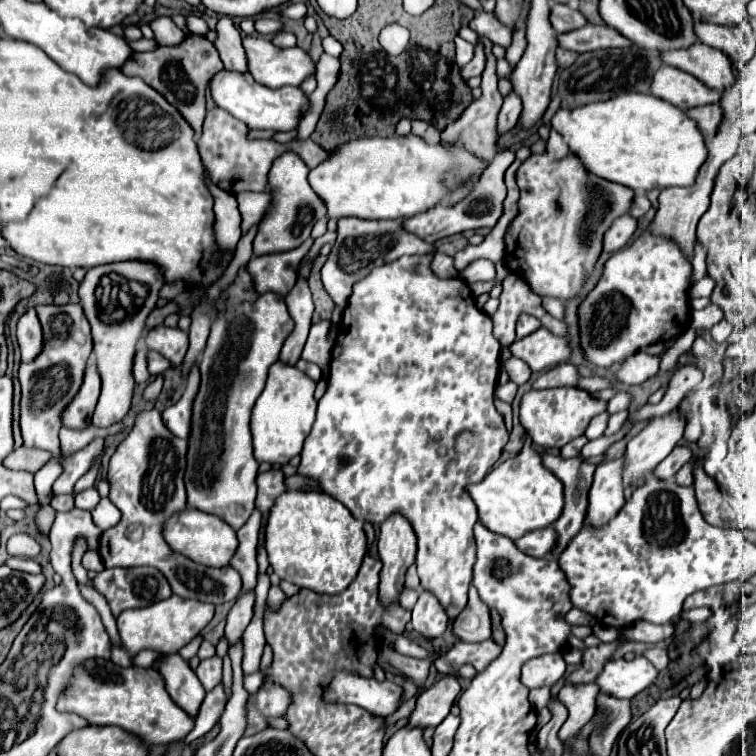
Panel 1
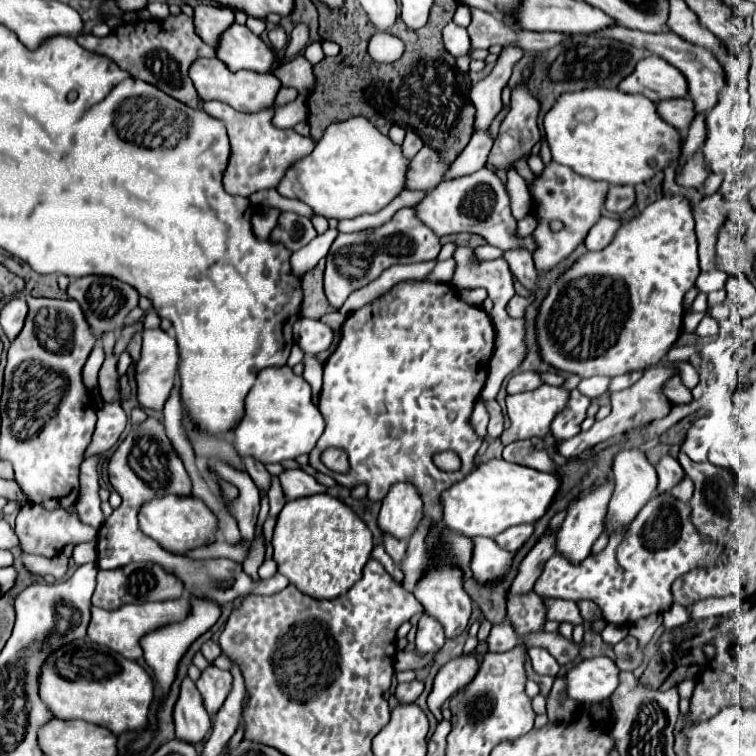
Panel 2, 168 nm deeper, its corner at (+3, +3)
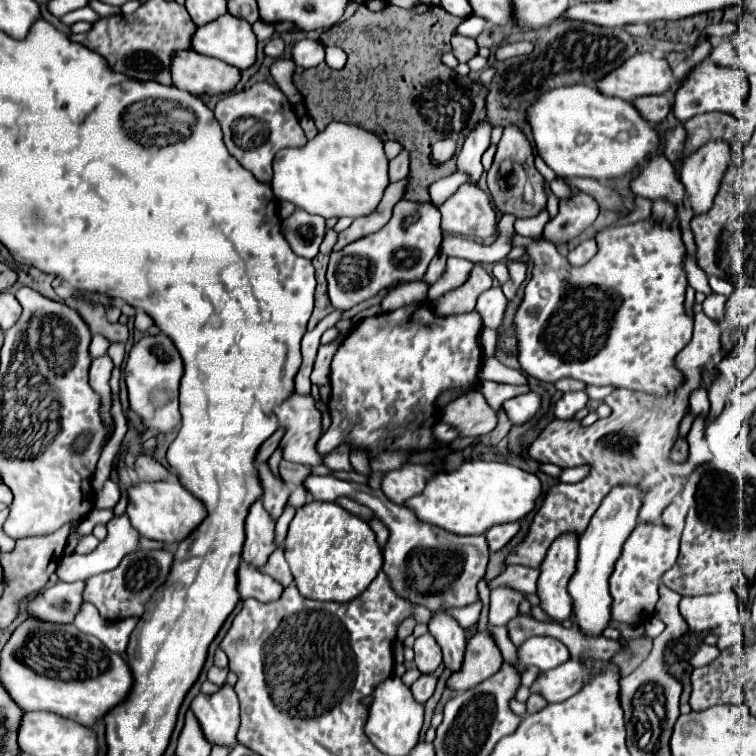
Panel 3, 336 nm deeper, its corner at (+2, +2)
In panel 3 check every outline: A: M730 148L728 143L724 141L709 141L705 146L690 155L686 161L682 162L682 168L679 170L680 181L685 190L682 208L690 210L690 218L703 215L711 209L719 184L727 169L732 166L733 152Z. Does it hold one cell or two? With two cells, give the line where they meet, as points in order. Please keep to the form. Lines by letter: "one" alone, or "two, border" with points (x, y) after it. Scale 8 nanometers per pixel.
A: one

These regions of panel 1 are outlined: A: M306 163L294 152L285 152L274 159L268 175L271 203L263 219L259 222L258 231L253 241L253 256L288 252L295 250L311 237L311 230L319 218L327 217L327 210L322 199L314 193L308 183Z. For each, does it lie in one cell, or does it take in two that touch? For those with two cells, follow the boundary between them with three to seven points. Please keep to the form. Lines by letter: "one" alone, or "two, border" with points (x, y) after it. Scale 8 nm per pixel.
A: one

